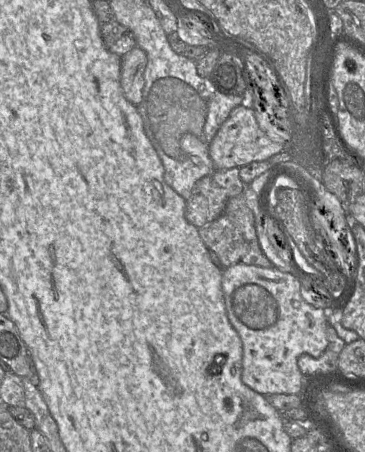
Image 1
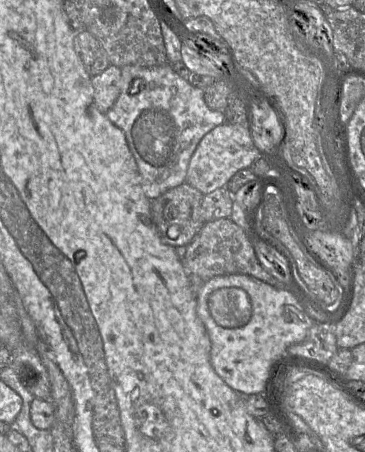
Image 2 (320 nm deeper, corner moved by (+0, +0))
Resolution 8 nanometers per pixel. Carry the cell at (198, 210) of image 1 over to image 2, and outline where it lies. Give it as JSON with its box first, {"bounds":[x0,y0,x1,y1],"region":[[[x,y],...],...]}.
{"bounds":[150,183,205,248],"region":[[[183,183],[150,200],[151,219],[163,243],[174,248],[185,248],[193,240],[205,224],[201,205],[203,197],[196,188]]]}

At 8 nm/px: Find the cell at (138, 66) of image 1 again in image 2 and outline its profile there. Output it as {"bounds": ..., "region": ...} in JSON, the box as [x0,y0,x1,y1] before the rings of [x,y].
{"bounds":[92,65,121,113],"region":[[[109,65],[101,74],[92,76],[94,101],[97,108],[106,113],[116,102],[121,91],[121,68]]]}

